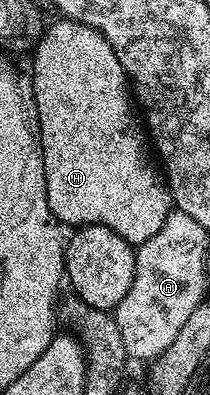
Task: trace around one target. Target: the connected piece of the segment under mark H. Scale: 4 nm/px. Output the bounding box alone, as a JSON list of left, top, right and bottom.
[29,19,172,247]

